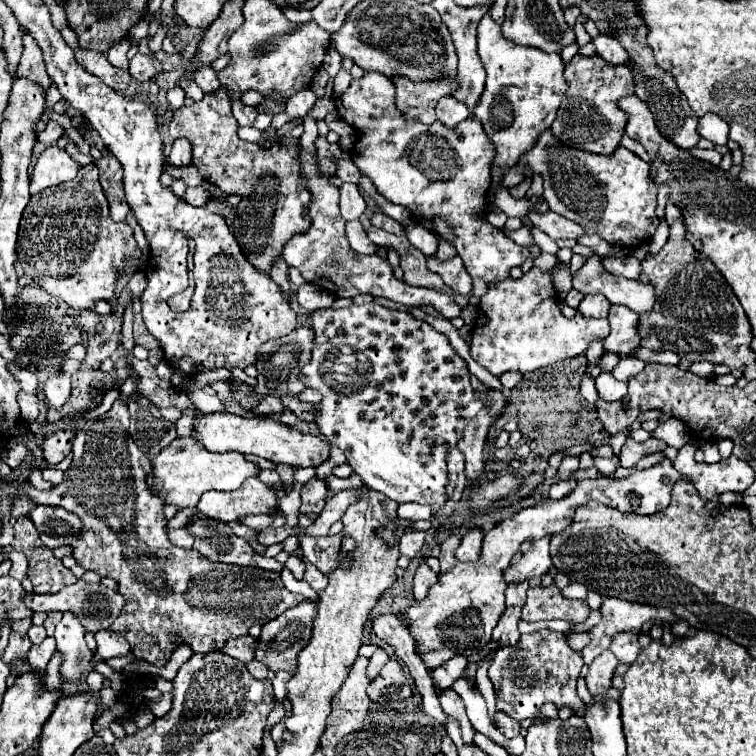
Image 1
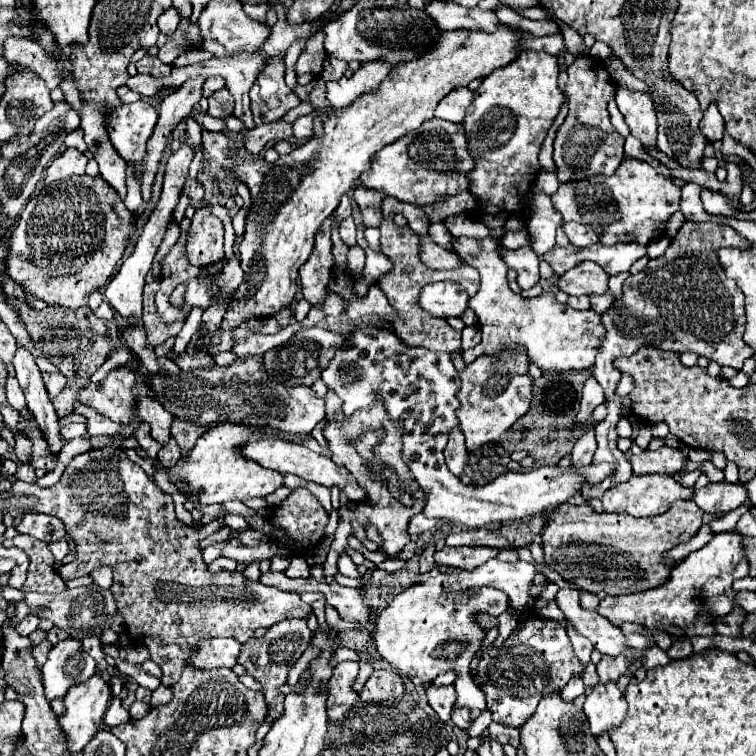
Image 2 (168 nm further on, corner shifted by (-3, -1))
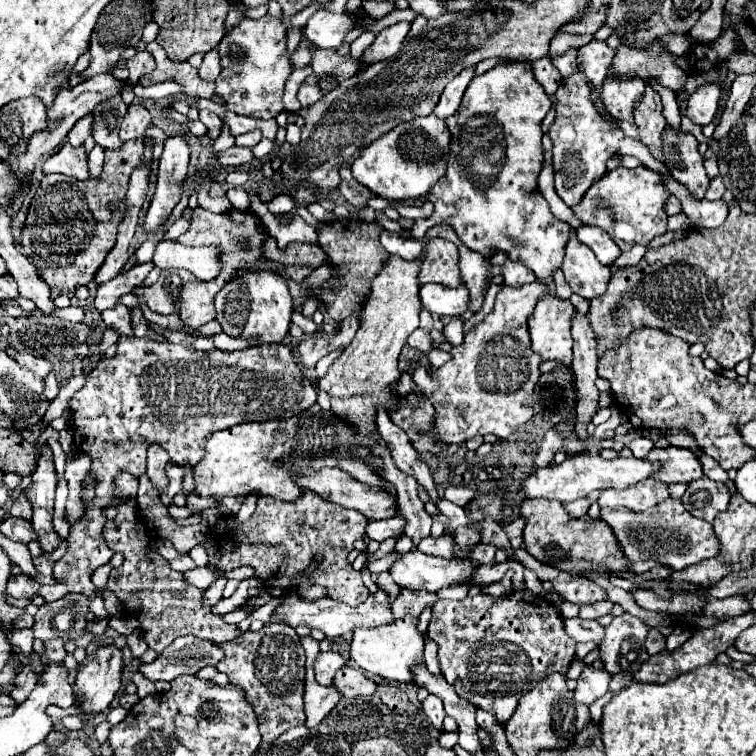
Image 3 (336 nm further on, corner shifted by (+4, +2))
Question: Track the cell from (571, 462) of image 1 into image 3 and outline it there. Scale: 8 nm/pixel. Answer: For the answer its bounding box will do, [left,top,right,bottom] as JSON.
[572,313,600,445]

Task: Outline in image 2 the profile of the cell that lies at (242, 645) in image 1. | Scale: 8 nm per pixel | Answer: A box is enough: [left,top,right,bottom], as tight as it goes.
[187,638,241,670]

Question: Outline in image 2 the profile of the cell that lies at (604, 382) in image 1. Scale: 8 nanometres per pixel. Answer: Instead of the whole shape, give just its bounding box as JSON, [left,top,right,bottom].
[583,222,751,500]

